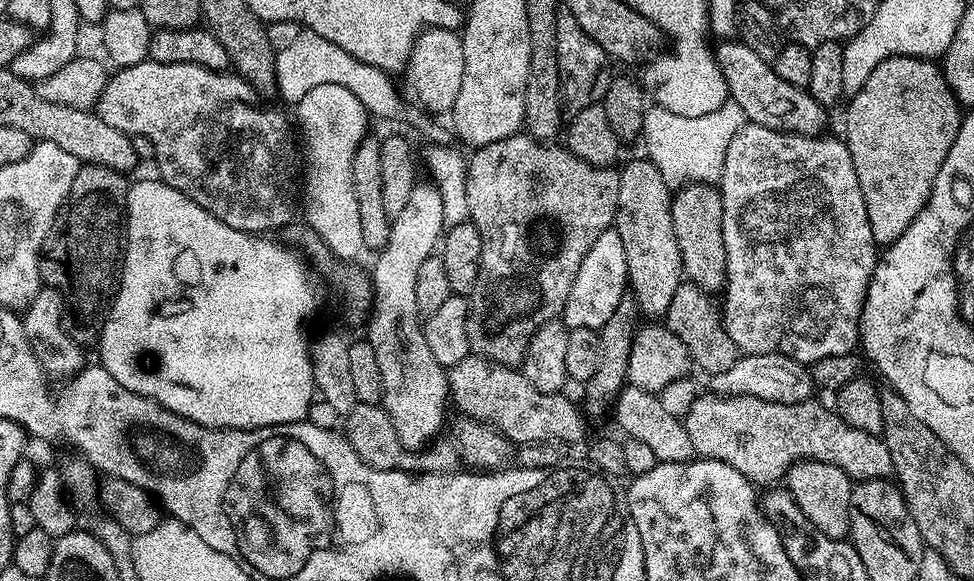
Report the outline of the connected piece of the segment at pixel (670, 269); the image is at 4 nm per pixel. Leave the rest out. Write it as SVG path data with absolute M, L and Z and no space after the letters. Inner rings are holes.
M647 158L632 160L625 168L619 169L620 181L618 182L618 206L614 227L618 238L622 238L622 250L626 250L626 270L628 271L628 288L631 299L637 309L644 312L648 318L663 317L664 311L674 298L674 290L682 282L684 267L682 254L678 250L678 238L674 238L674 222L672 221L672 197L670 185L664 181L662 174L658 174L658 166Z

